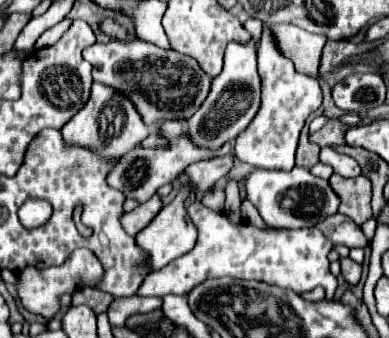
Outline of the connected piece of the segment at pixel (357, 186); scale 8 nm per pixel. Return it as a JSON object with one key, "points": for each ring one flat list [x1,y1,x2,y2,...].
{"points":[[334,173,330,177,330,187,336,191,336,195,340,199,338,213,344,213,350,219,354,219,354,223,358,227,362,227,372,217,372,209,370,209,372,189,370,189,370,181,366,177,360,175,356,179,346,179,346,177]]}

